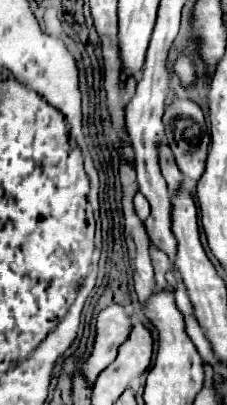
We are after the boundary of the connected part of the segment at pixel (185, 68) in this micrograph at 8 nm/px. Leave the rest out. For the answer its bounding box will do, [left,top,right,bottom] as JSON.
[174,54,196,86]

